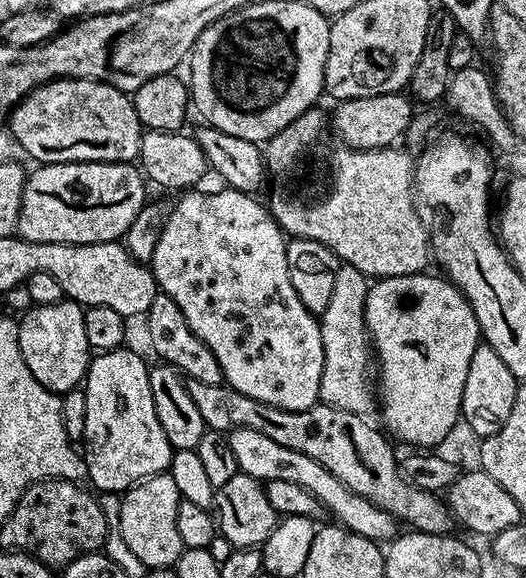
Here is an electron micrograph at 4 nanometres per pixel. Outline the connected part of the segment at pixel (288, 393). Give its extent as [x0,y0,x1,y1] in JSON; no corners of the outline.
[149,189,325,411]

